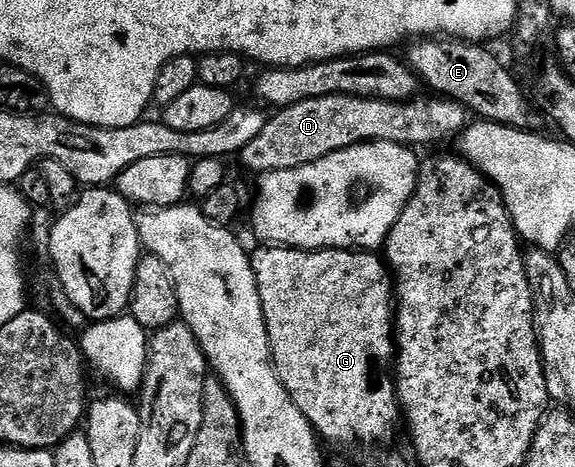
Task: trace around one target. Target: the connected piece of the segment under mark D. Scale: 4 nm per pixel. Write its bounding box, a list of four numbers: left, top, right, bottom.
[238,93,470,175]

